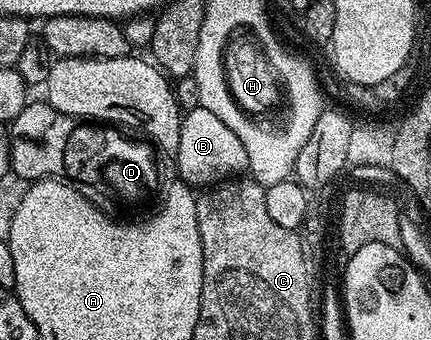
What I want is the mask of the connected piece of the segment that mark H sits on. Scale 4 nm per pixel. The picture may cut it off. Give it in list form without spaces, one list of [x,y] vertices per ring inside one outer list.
[[[248,23],[233,26],[224,36],[218,53],[224,90],[228,90],[232,106],[236,106],[236,110],[240,110],[240,114],[244,114],[252,126],[284,132],[284,128],[289,127],[289,119],[292,119],[291,90],[256,28]]]

